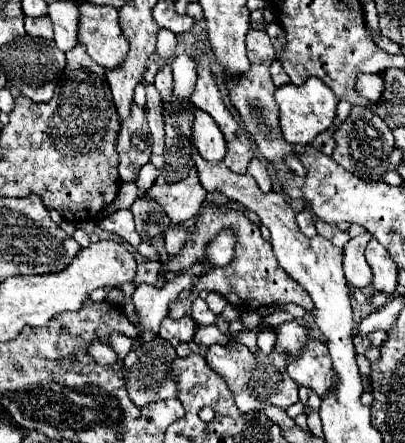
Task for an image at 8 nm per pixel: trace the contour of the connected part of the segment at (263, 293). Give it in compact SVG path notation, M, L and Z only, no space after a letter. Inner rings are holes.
M208 205L204 211L200 211L200 215L194 221L192 237L184 243L184 247L182 247L182 251L178 255L174 255L166 263L162 263L160 277L158 277L154 287L162 287L162 283L166 283L166 273L182 273L186 267L192 267L198 261L198 257L206 253L208 243L224 229L230 229L234 233L234 237L236 237L234 259L224 267L216 267L214 271L210 271L210 273L206 271L206 275L200 275L196 279L196 283L194 283L196 291L208 289L208 291L220 293L226 301L230 301L240 311L256 311L256 309L260 309L264 305L270 307L274 303L296 303L296 305L304 307L306 311L312 311L310 295L306 295L306 291L294 279L290 279L290 275L286 275L282 271L282 267L278 267L272 245L262 239L258 225L254 225L240 211L220 211L214 205Z

